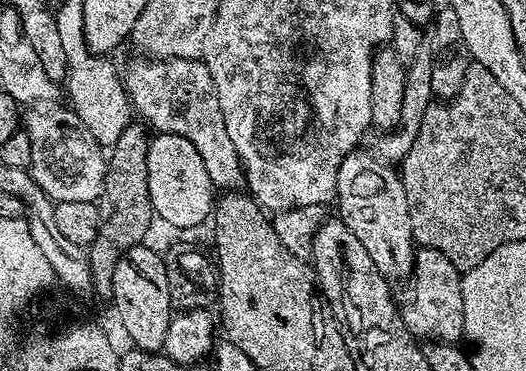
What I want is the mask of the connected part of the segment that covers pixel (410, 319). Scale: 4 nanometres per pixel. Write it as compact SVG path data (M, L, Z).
M425 246L415 251L415 269L413 271L413 277L410 279L409 285L411 285L411 299L407 303L402 303L401 313L403 316L403 323L409 328L409 332L417 340L424 340L423 338L431 338L427 340L434 340L439 344L455 344L463 338L463 329L465 328L465 304L463 303L463 293L461 292L461 284L463 283L463 274L456 268L449 260L449 256L445 256L445 252L437 252L437 248L432 246Z

